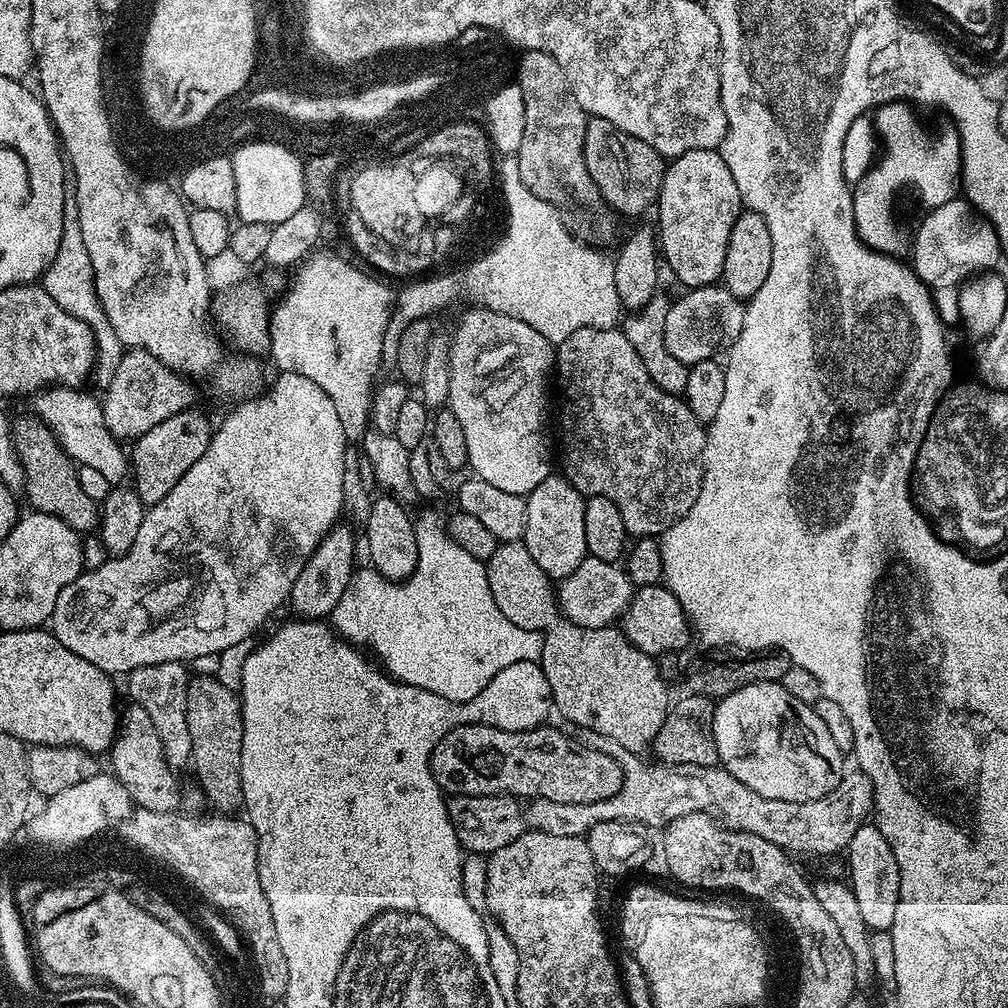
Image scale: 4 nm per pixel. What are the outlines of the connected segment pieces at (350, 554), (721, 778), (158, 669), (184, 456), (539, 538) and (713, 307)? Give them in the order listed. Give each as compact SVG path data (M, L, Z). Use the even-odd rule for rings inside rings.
M337 524L324 536L322 542L307 559L289 596L289 607L297 617L303 619L327 619L333 612L334 606L342 598L352 573L355 571L356 540L353 532L343 524Z
M585 731L582 736L587 748L598 748L602 754L614 758L624 771L624 785L614 798L606 798L602 802L589 804L563 804L550 800L533 799L532 805L527 805L526 812L530 817L530 824L537 832L562 834L563 836L584 836L598 822L612 822L614 820L633 820L635 824L642 824L649 830L663 829L674 818L682 814L706 812L716 817L726 828L733 828L736 832L749 832L766 838L766 842L774 842L774 846L787 850L789 853L809 852L812 856L832 856L835 852L843 853L848 847L850 838L854 838L857 830L864 825L873 811L872 784L867 776L859 770L845 771L838 786L830 790L822 798L814 798L810 802L778 802L778 798L762 798L762 794L754 794L750 786L738 782L734 774L730 774L722 766L690 766L689 764L674 764L665 766L659 762L647 764L637 753L626 750L618 742L606 738L597 732Z
M158 662L152 666L138 666L127 673L128 700L146 710L162 744L162 754L169 768L188 768L192 758L190 726L186 726L186 690L190 672L181 662Z
M185 410L174 414L166 418L166 422L158 422L158 426L135 441L136 449L130 452L130 468L134 480L136 476L134 487L145 506L162 502L162 498L166 498L166 494L178 486L182 474L186 474L186 470L190 470L190 466L194 466L194 462L206 454L214 428L211 423L208 425L208 420L202 413L196 411Z
M563 475L547 476L526 497L526 530L524 531L524 545L530 550L534 562L542 566L549 580L559 582L565 580L578 566L582 566L588 555L586 546L586 510L585 496L570 483Z
M719 283L707 284L704 288L694 288L683 293L685 296L680 296L677 300L673 299L668 306L668 313L666 314L666 348L670 350L670 354L674 354L674 358L678 358L680 362L686 365L694 365L703 360L711 360L717 355L716 351L721 349L727 350L731 348L732 344L738 338L738 334L742 334L742 318L744 317L745 301L739 300L734 294L730 294L730 290L721 286Z

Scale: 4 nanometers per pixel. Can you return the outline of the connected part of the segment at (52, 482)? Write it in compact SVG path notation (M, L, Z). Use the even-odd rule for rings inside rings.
M35 414L20 416L17 420L15 417L11 429L12 441L24 471L22 492L23 495L28 495L28 500L32 503L29 505L37 512L62 518L62 522L66 522L66 526L70 526L76 532L91 533L100 522L100 504L92 501L79 486L76 461L64 453L55 434Z

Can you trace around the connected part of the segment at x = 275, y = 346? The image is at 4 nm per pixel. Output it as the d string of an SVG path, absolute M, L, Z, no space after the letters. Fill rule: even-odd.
M327 252L320 256L313 255L308 259L305 259L296 270L298 271L294 282L291 284L288 292L285 294L284 299L281 300L280 305L273 307L273 310L269 313L269 328L271 330L271 346L269 348L269 355L272 356L275 364L278 366L277 369L283 372L290 372L301 374L301 376L308 378L312 382L321 386L322 390L326 391L326 394L330 396L334 402L334 408L338 413L338 418L342 421L343 434L345 439L350 442L358 442L363 439L365 432L370 424L371 419L371 406L372 406L372 395L374 393L377 374L379 368L382 368L383 360L382 354L382 343L383 335L386 332L386 325L390 320L390 314L392 313L392 306L395 300L395 293L389 283L380 282L374 277L365 276L360 270L349 266L344 260L338 259L333 253Z

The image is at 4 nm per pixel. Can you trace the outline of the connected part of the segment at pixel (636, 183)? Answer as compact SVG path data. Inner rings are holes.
M597 116L589 119L586 126L586 138L582 143L586 158L586 170L590 170L590 178L594 178L594 186L598 186L600 197L611 206L613 212L621 217L640 216L651 204L653 207L659 201L666 160L665 157L658 154L658 150L654 150L654 146L626 134L626 130L618 130L618 126L614 126L614 122L606 122L606 118Z

